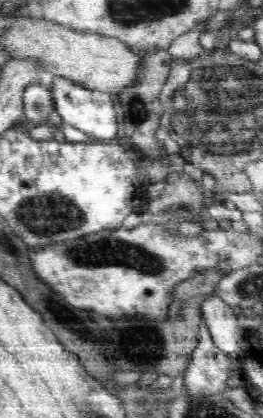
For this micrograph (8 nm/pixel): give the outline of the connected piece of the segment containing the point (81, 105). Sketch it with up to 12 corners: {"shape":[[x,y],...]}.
{"shape":[[64,77],[50,85],[64,125],[110,141],[118,131],[110,93]]}

